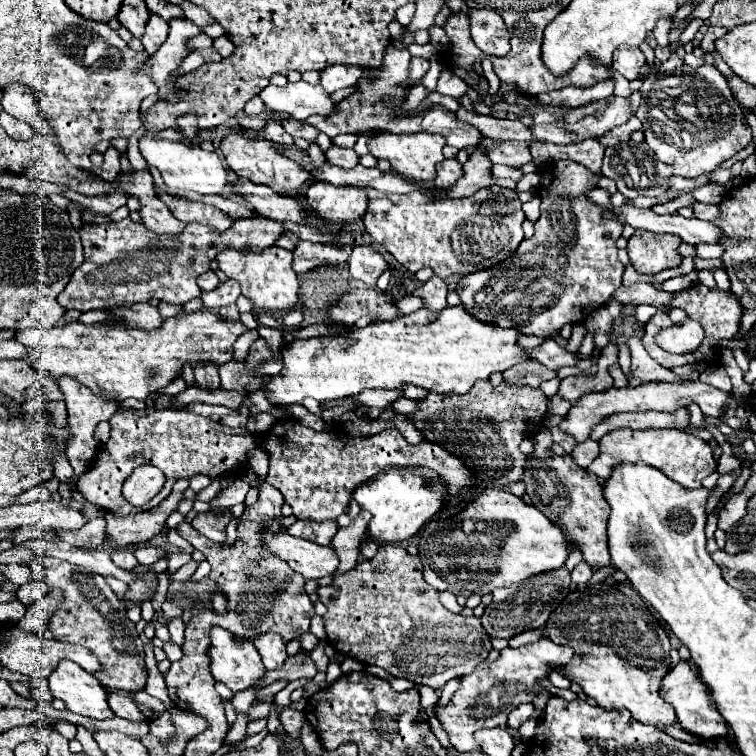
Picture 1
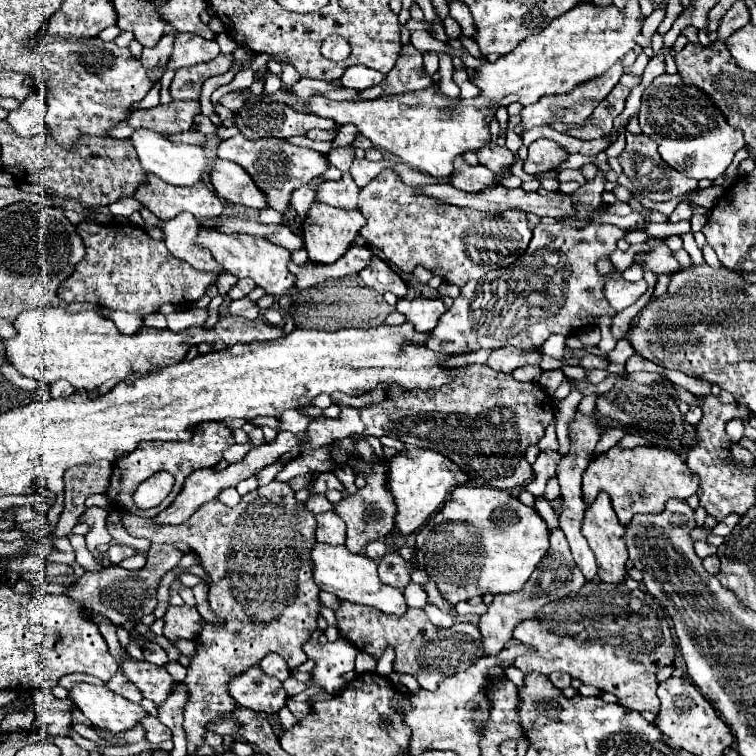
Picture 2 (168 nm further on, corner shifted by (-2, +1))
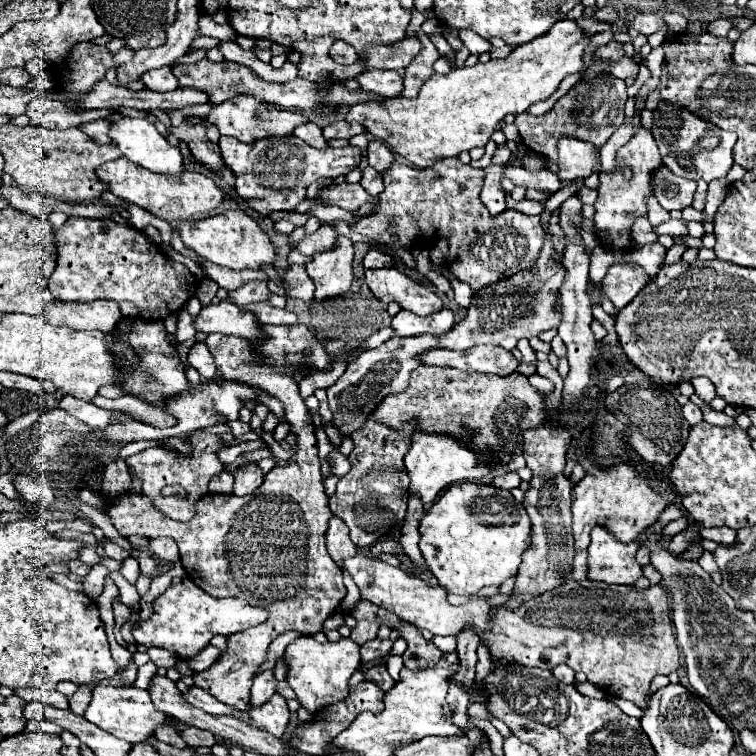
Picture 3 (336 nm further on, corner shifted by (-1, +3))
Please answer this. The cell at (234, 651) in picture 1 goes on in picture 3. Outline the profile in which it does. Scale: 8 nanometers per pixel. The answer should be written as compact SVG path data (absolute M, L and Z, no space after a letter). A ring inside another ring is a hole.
M278 693L266 705L262 705L262 709L250 709L248 715L254 721L254 725L272 733L274 737L282 737L290 723L290 711L286 699L280 697Z

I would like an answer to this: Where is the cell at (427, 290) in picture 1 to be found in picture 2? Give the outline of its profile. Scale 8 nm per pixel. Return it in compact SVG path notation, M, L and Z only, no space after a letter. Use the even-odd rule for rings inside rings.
M425 297L399 299L397 311L403 313L407 317L407 321L411 321L415 325L417 331L431 331L431 329L435 329L439 315L443 315L445 305L439 297L435 297L435 299L425 299Z

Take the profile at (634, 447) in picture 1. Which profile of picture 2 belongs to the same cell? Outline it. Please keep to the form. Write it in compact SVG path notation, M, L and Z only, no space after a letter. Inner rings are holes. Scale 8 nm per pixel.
M615 445L609 451L599 453L583 473L583 499L591 501L599 491L607 491L621 525L627 525L635 513L659 513L663 503L671 497L689 499L697 489L699 479L687 467L687 461L677 451L661 447L623 449ZM641 489L645 491L645 497L639 495Z

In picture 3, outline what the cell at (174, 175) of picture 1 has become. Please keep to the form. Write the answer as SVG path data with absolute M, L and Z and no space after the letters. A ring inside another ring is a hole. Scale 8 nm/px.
M122 117L122 119L112 123L108 133L110 133L110 143L116 145L126 159L130 159L132 163L136 163L136 165L140 165L152 173L178 175L184 171L184 167L182 167L184 161L182 161L178 147L170 147L170 143L156 131L156 127L146 117L138 117L138 119Z

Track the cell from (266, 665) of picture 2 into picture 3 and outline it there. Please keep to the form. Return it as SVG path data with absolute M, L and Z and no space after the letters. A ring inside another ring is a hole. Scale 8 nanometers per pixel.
M264 671L262 675L258 675L252 683L252 697L250 697L250 705L258 707L268 703L268 699L274 695L276 691L276 679L272 675L272 671Z

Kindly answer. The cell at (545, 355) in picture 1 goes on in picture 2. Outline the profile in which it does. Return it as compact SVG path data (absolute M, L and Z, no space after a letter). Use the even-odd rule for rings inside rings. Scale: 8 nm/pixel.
M503 347L503 349L495 349L489 355L487 365L491 369L503 371L503 373L511 373L513 369L521 367L521 365L539 365L541 363L541 351L533 349L533 351L519 351L515 347Z

